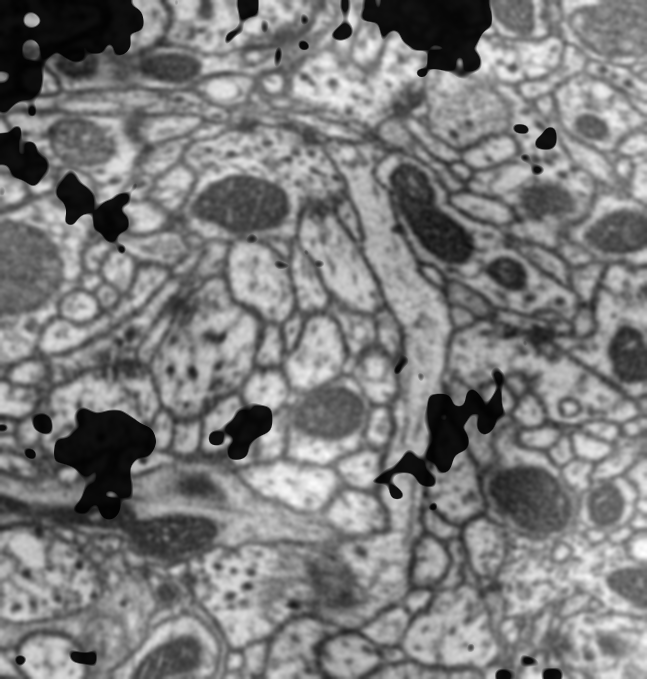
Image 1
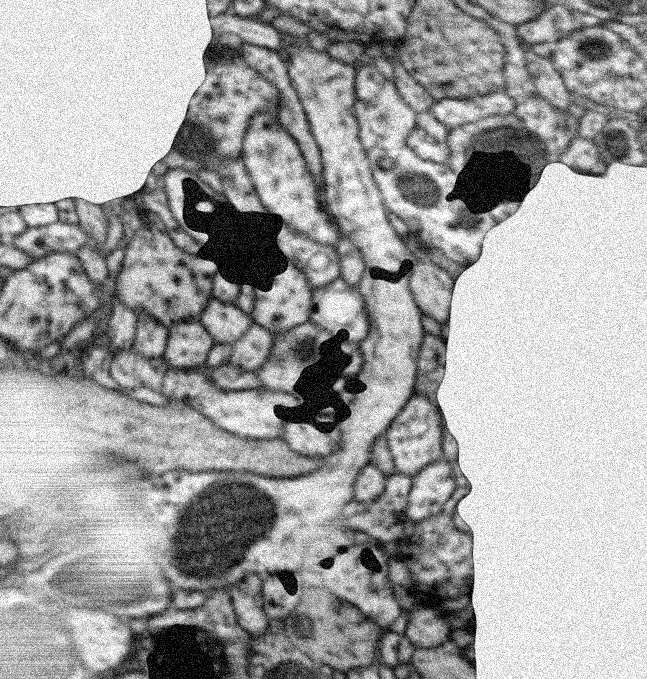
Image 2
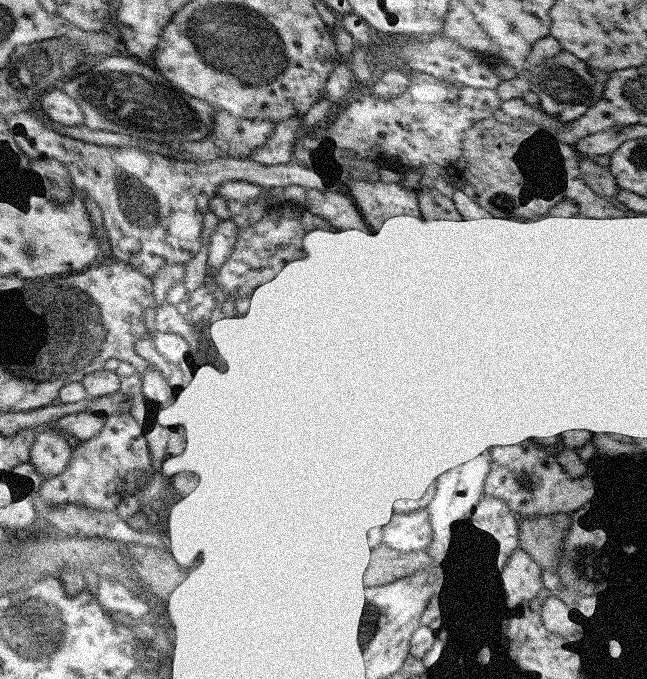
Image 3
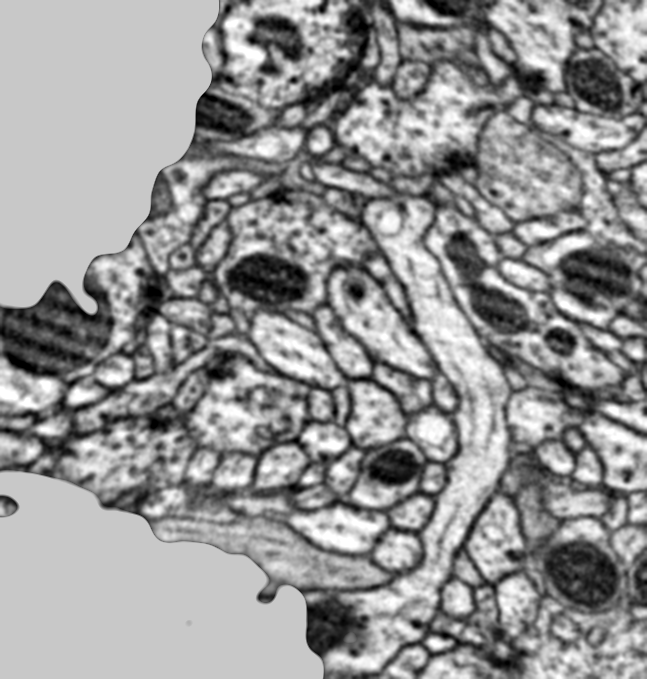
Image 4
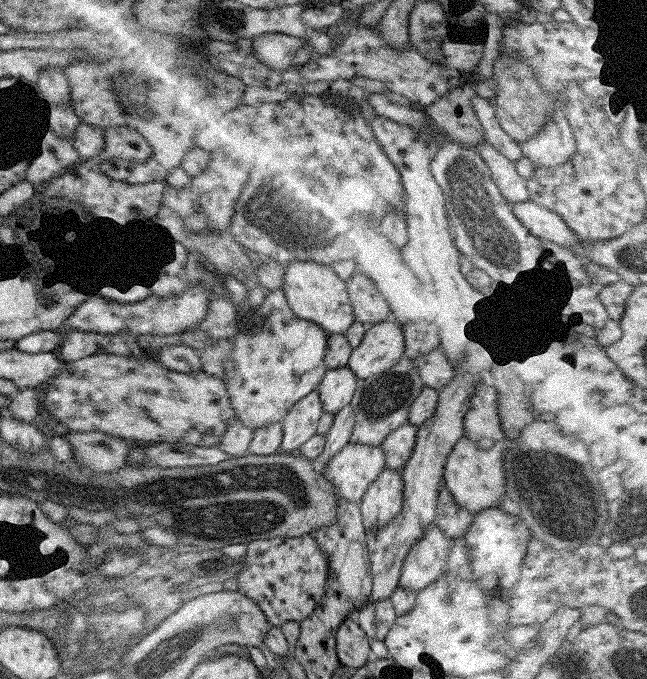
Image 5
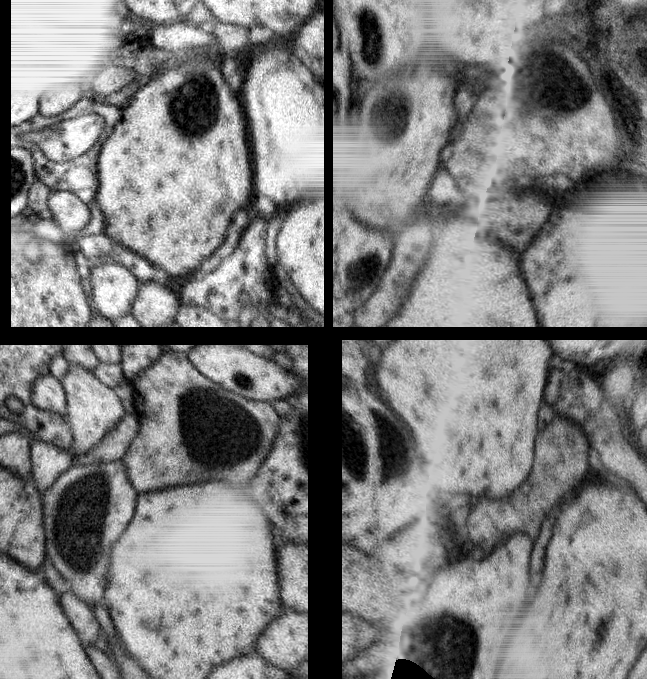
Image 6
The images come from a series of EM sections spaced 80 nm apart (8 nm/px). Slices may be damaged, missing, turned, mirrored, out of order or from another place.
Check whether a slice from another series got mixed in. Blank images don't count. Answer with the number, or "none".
6

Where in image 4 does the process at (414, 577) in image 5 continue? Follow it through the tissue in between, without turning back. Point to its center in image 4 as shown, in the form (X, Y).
(457, 599)

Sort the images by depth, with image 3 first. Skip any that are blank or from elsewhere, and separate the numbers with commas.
3, 2, 4, 1, 5

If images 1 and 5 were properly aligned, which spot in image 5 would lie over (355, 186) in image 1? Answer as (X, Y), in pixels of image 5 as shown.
(405, 178)

